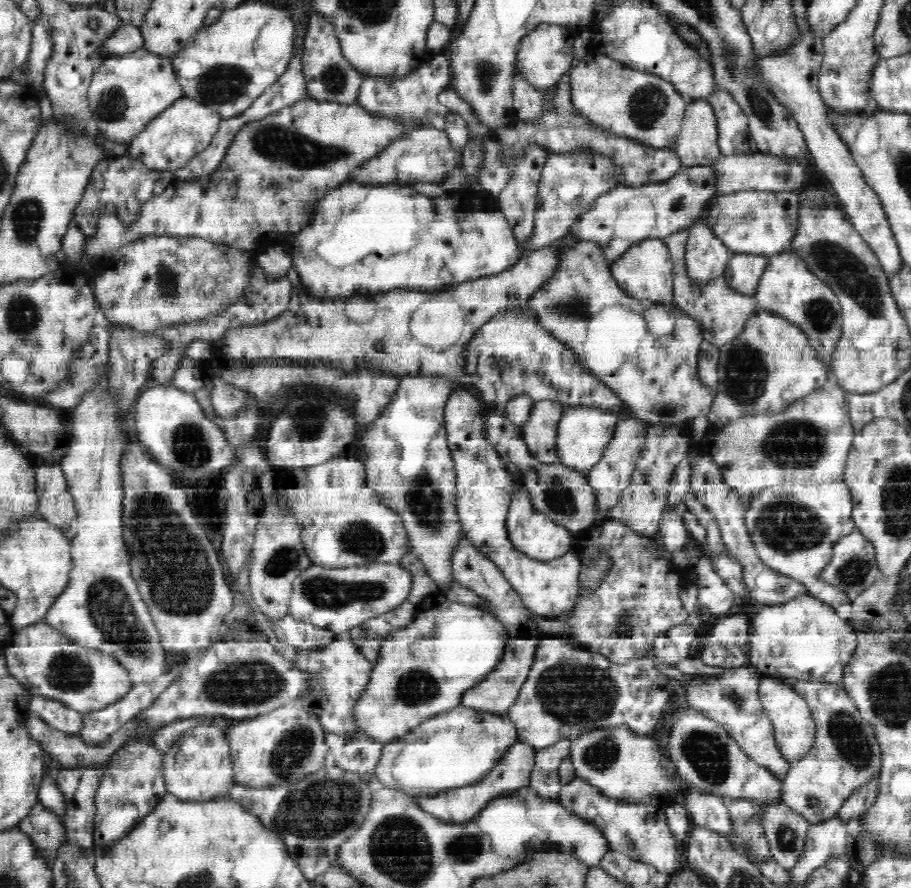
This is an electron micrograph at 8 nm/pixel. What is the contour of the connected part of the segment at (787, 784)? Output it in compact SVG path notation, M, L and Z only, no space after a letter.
M798 677L783 679L790 684L794 691L804 697L815 719L815 743L812 750L800 760L789 764L788 772L784 777L783 790L780 800L790 808L795 809L806 820L818 823L831 819L843 806L849 796L852 796L860 786L868 784L870 780L879 778L881 768L881 748L875 737L875 732L867 720L863 719L855 701L848 696L841 683L818 680L799 680Z

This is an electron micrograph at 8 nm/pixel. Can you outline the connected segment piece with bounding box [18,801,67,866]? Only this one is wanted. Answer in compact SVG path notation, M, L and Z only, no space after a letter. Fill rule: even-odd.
M38 801L32 810L25 816L18 826L20 831L28 836L30 841L32 841L36 854L42 856L48 864L52 866L52 862L56 860L60 848L66 844L66 830L64 823L62 823L62 818L56 816L49 808L46 808L40 801Z

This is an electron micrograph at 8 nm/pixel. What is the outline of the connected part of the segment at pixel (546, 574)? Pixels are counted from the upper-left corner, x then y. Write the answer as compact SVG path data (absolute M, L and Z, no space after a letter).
M459 391L452 394L444 409L444 427L447 430L447 443L450 445L452 460L456 469L456 506L457 515L466 535L475 547L494 561L503 575L507 577L515 594L522 599L524 606L537 616L559 618L565 609L572 609L577 596L577 580L580 574L580 558L576 550L570 550L566 555L551 561L537 561L528 558L523 552L514 547L507 532L507 516L511 499L515 490L514 476L506 470L505 462L498 453L498 449L488 441L485 407L476 400L474 394Z

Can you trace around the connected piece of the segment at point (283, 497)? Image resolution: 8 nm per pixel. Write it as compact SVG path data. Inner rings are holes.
M342 454L308 468L287 468L289 481L276 488L277 507L280 504L285 518L293 518L299 530L301 542L312 565L328 568L346 568L349 566L366 567L370 563L402 562L411 552L410 537L402 524L402 519L388 505L384 505L375 491L368 488L364 465L353 455Z

